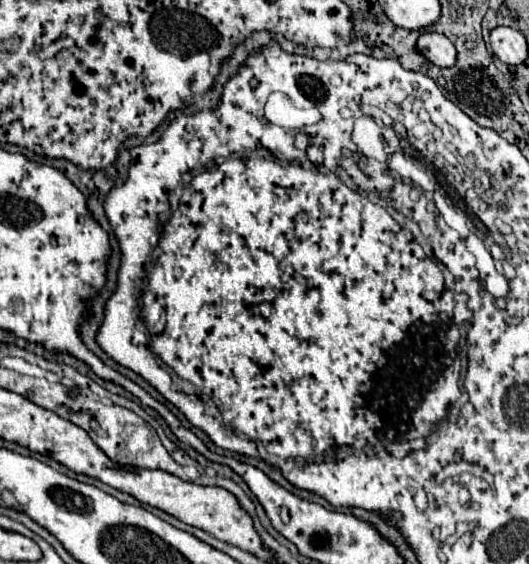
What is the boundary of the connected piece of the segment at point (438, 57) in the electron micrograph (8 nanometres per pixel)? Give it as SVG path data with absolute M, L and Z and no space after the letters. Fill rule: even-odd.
M423 32L417 38L417 50L435 66L441 68L449 68L455 64L457 60L457 52L455 46L451 44L451 40L439 32Z

